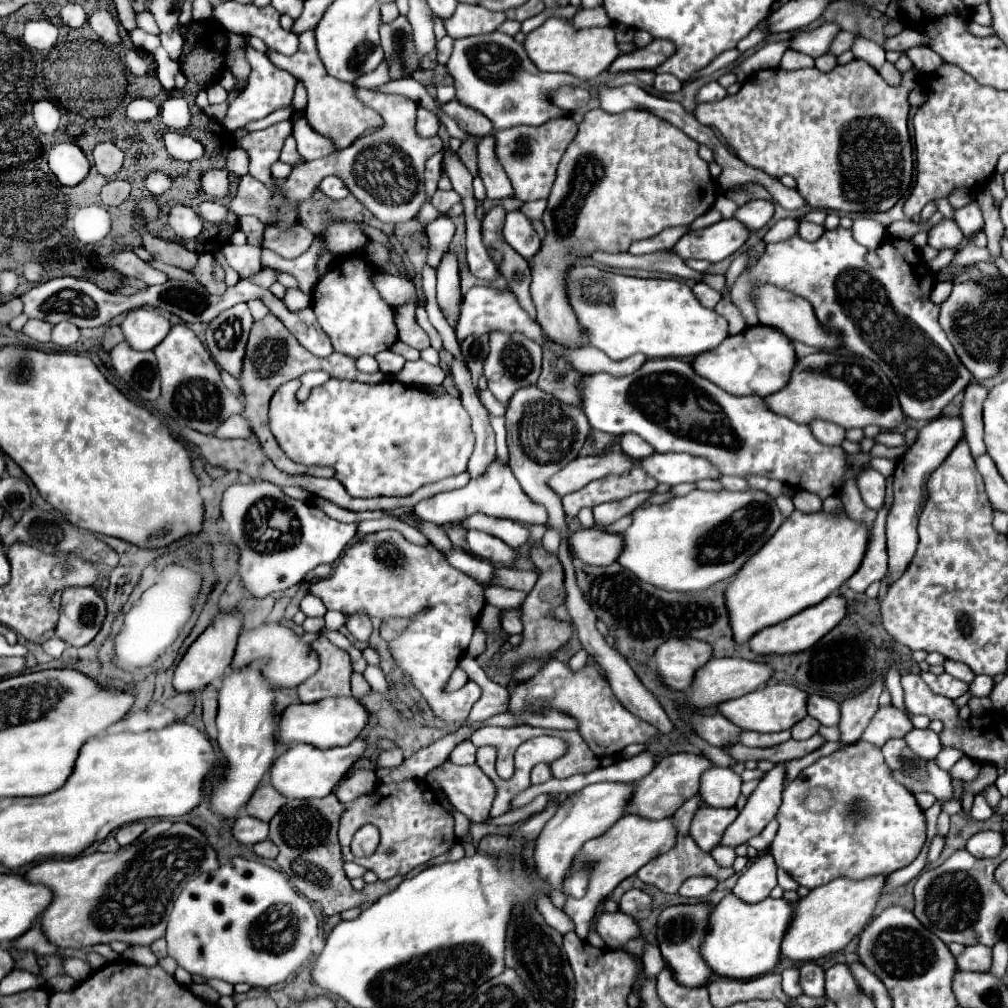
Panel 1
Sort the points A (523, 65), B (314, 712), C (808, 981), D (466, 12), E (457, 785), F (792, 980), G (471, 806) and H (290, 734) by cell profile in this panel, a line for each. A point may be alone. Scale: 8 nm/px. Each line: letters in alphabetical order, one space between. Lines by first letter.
A
B H
C
D
E G
F

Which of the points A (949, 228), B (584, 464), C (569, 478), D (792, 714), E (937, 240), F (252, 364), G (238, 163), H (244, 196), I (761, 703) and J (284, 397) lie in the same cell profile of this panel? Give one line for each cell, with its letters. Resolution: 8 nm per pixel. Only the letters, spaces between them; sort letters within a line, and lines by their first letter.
A E
B C
D I
F
G
H
J

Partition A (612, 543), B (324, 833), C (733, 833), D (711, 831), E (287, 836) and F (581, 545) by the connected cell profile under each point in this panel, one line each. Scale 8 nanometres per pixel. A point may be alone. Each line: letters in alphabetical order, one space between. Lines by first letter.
A F
B E
C
D

